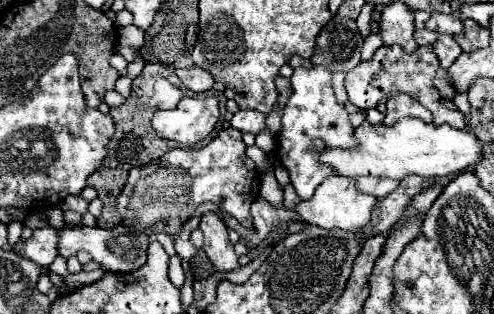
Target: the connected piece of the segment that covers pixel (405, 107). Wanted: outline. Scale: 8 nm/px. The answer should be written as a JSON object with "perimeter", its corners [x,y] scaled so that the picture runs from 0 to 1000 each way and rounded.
{"perimeter":[[[808,299],[808,306],[783,318],[783,363],[779,363],[775,395],[796,401],[812,376],[848,376],[868,395],[872,357],[860,338],[852,338],[840,312],[824,306],[824,299]]]}

